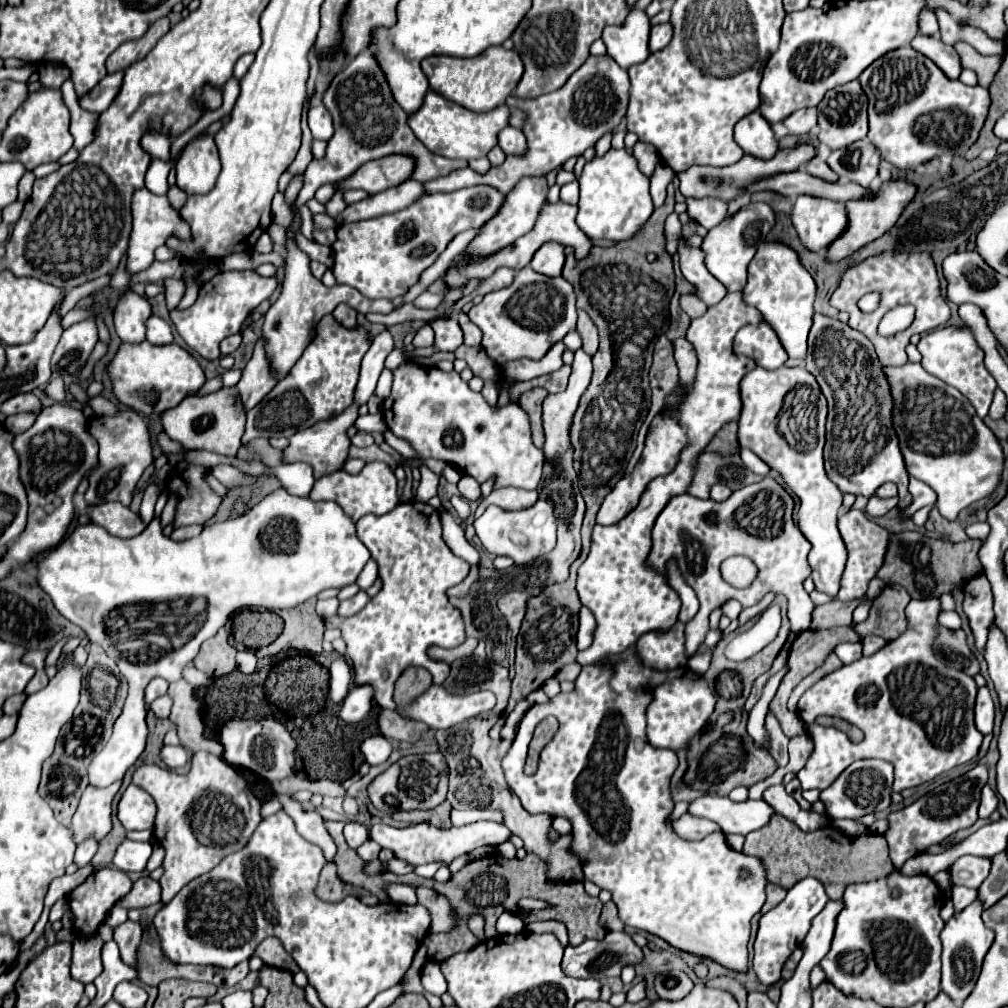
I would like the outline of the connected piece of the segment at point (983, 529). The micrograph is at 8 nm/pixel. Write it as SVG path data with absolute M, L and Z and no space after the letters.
M976 523L976 525L966 527L966 535L970 539L980 539L980 541L984 541L988 537L988 531L990 531L990 527L986 523Z

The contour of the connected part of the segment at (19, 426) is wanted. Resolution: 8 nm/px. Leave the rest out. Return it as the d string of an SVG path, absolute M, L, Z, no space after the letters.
M20 413L7 417L4 425L6 424L5 427L14 434L19 434L29 429L35 420L36 416L30 413Z

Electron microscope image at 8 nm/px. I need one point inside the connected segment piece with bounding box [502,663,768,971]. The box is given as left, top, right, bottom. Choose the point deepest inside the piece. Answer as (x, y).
(599, 771)

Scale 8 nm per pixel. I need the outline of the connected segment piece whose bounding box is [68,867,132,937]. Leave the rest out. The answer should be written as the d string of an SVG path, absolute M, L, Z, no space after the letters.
M100 867L70 893L70 909L74 911L74 929L78 935L88 937L96 933L98 925L106 919L106 913L128 891L132 881L126 873L112 867Z

